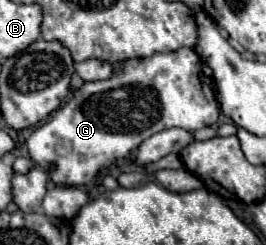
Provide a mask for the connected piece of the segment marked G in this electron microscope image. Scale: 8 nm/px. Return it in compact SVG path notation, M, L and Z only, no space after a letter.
M180 48L174 52L158 52L150 58L124 62L124 72L110 80L86 82L78 88L72 98L34 134L26 140L30 158L36 166L48 172L54 184L82 186L96 178L96 174L120 158L130 156L146 138L166 128L184 128L194 132L204 126L218 122L220 108L212 88L212 80L202 74L202 60L194 48Z

